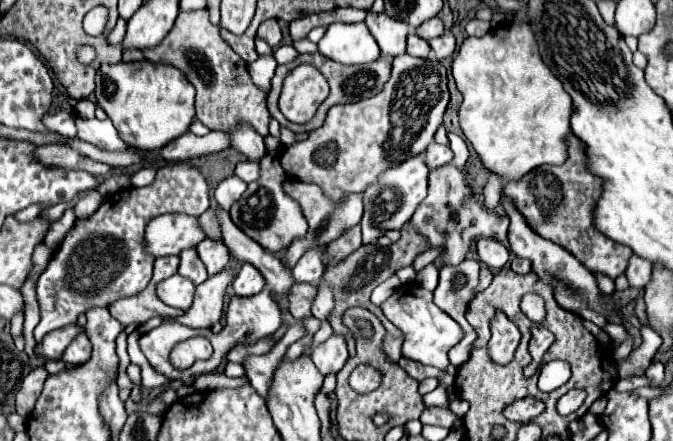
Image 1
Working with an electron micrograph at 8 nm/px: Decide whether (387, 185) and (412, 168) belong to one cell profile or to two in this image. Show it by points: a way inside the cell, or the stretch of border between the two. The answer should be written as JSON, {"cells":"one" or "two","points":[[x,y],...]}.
{"cells":"one","points":[[399,176]]}

